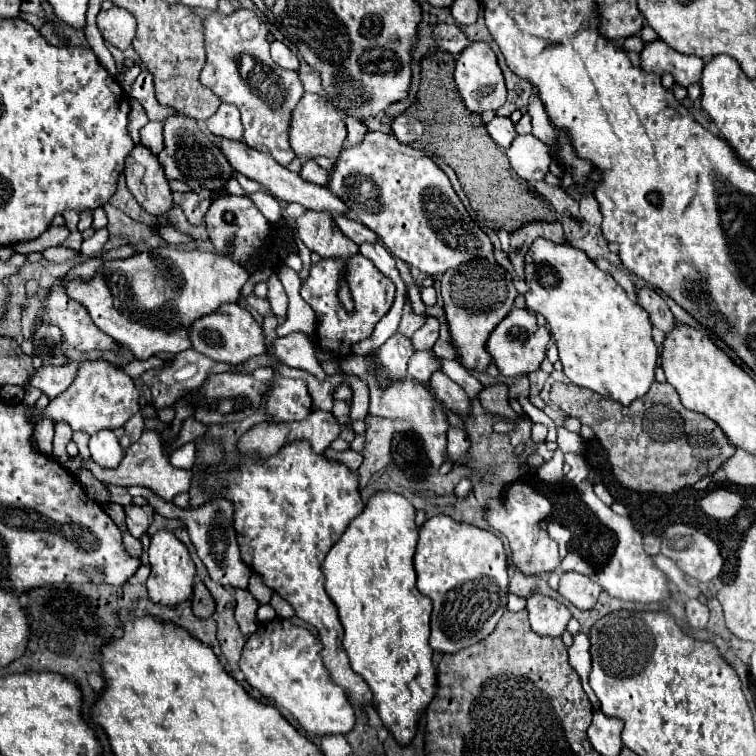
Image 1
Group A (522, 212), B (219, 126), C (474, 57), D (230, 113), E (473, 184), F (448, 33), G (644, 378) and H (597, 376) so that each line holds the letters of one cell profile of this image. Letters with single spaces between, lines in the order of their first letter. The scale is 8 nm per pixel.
A E
B D
C
F
G H

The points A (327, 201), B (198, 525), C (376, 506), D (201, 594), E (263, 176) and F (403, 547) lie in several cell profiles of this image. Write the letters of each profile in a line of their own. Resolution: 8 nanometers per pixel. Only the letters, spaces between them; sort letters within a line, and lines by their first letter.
A E
B
C F
D

